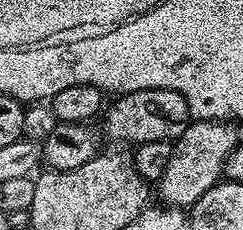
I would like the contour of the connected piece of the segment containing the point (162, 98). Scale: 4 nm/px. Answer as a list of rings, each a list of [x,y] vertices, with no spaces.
[[[150,88],[119,95],[115,100],[107,103],[102,114],[103,118],[103,137],[107,141],[109,138],[112,142],[129,142],[129,147],[132,148],[150,140],[166,142],[180,138],[182,132],[186,132],[189,123],[193,121],[190,108],[183,96],[166,88]]]

